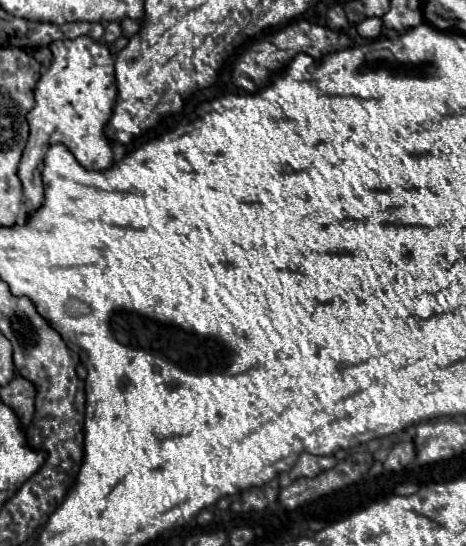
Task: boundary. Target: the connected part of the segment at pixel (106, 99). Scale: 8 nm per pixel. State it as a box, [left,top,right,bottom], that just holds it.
[18,36,116,212]

